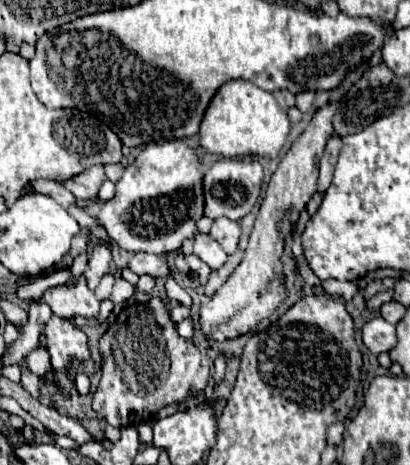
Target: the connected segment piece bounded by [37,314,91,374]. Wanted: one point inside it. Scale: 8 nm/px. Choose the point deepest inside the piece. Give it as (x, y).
(65, 341)

